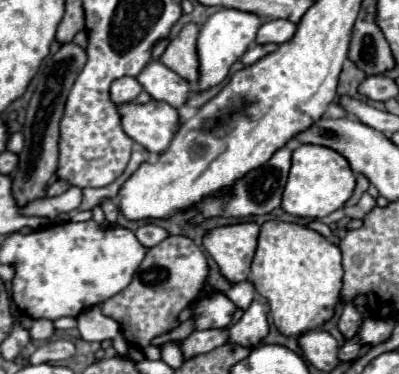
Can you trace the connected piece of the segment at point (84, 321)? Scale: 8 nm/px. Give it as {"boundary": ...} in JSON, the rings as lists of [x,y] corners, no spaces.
{"boundary":[[[98,305],[78,315],[78,331],[84,341],[112,341],[118,355],[120,349],[128,349],[128,343],[120,333],[120,325],[114,319],[106,317]]]}

